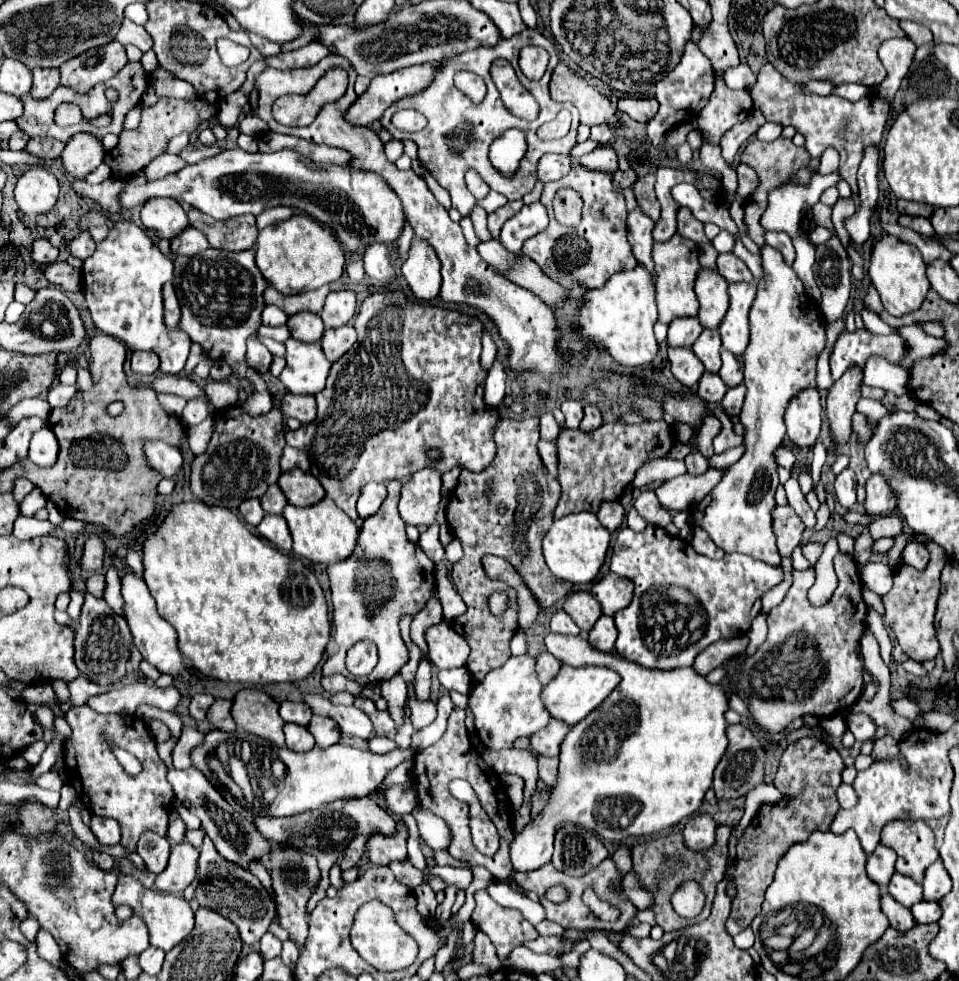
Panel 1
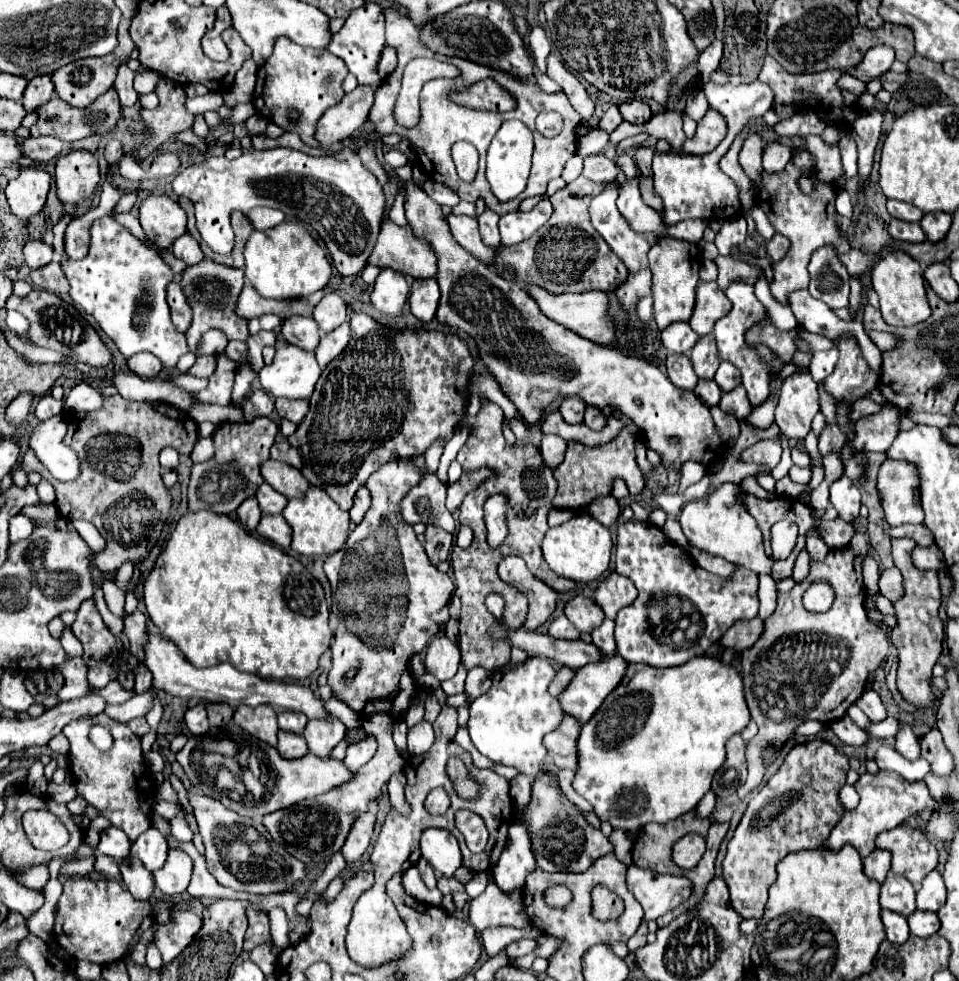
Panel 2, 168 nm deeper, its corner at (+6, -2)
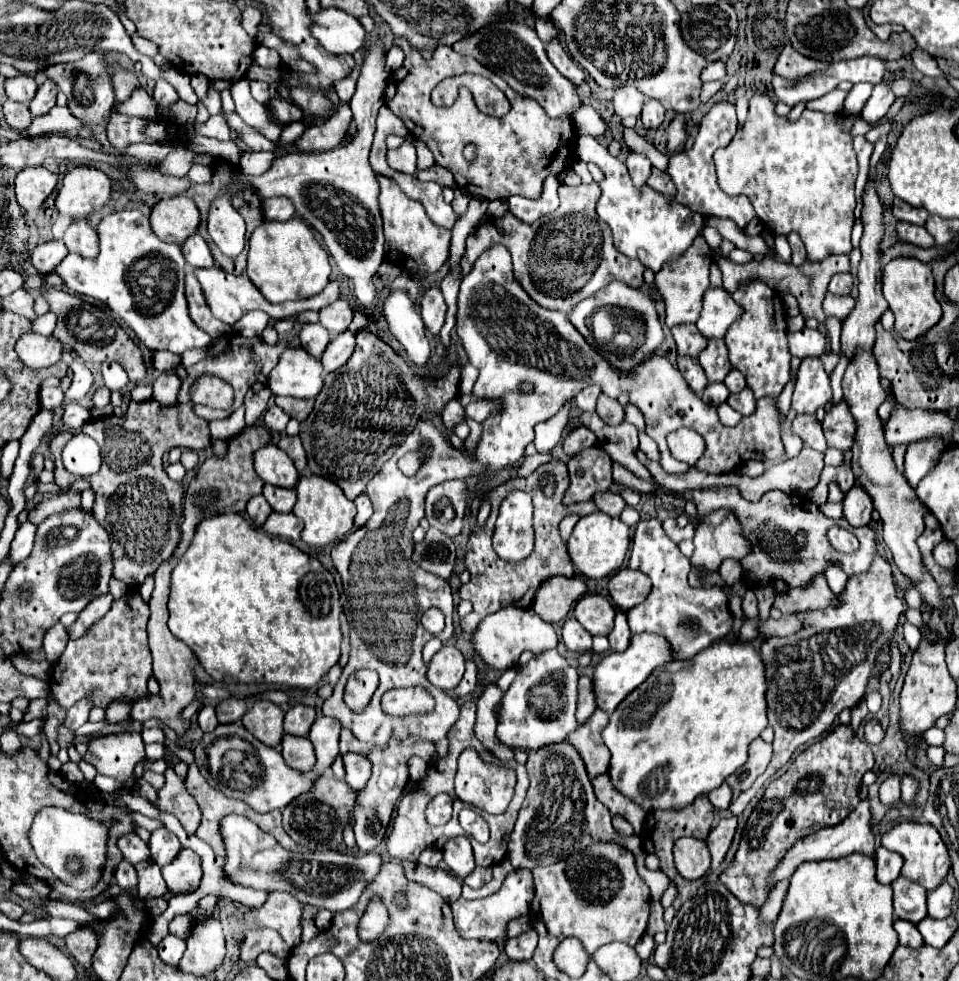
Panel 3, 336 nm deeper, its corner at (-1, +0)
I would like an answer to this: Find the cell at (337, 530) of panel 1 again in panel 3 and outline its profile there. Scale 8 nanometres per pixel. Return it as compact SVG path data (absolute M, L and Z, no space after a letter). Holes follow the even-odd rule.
M302 475L296 485L296 493L298 493L298 501L292 513L304 521L304 529L302 529L304 543L314 545L314 547L324 547L324 545L340 541L346 533L352 531L356 507L350 499L346 499L344 491L336 483L320 475L308 475L308 477Z

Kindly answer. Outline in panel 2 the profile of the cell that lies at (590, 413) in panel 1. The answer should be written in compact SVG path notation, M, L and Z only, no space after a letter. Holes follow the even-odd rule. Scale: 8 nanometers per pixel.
M587 407L587 411L585 411L585 425L587 425L589 429L593 429L593 431L599 431L599 429L605 427L605 417L601 415L599 409Z

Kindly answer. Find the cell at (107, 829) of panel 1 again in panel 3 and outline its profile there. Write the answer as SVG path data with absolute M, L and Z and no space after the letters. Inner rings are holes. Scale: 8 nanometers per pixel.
M136 833L122 835L118 839L118 847L120 847L124 859L130 861L130 863L134 863L134 865L150 859L150 847L148 847L148 843L144 843Z

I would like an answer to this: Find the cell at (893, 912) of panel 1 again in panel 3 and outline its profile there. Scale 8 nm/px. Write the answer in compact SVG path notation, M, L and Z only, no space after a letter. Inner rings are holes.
M896 919L894 929L896 929L898 937L900 937L900 945L906 945L906 947L912 947L912 949L920 949L924 945L922 935L916 929L914 923L906 923L904 919Z

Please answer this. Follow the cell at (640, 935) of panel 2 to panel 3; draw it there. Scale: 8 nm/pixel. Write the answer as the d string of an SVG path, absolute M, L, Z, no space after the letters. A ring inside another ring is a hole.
M652 901L650 904L650 915L648 920L648 933L656 935L658 931L666 931L666 921L664 921L664 908L659 901Z

